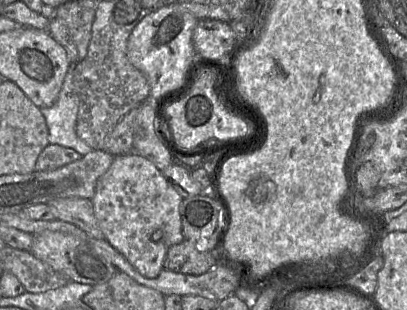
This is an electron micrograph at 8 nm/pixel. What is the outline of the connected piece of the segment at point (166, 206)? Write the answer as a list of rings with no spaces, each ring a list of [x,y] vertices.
[[[131,151],[114,156],[91,201],[104,239],[142,276],[156,278],[168,249],[184,240],[179,211],[182,200],[151,161]]]

